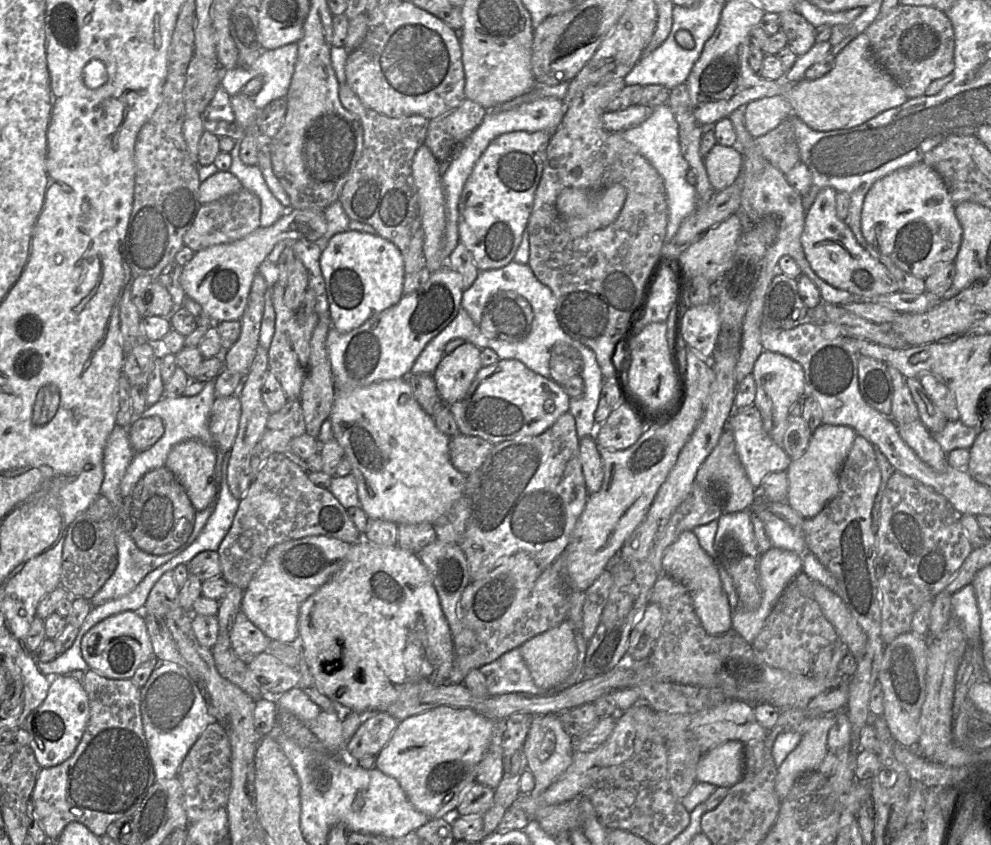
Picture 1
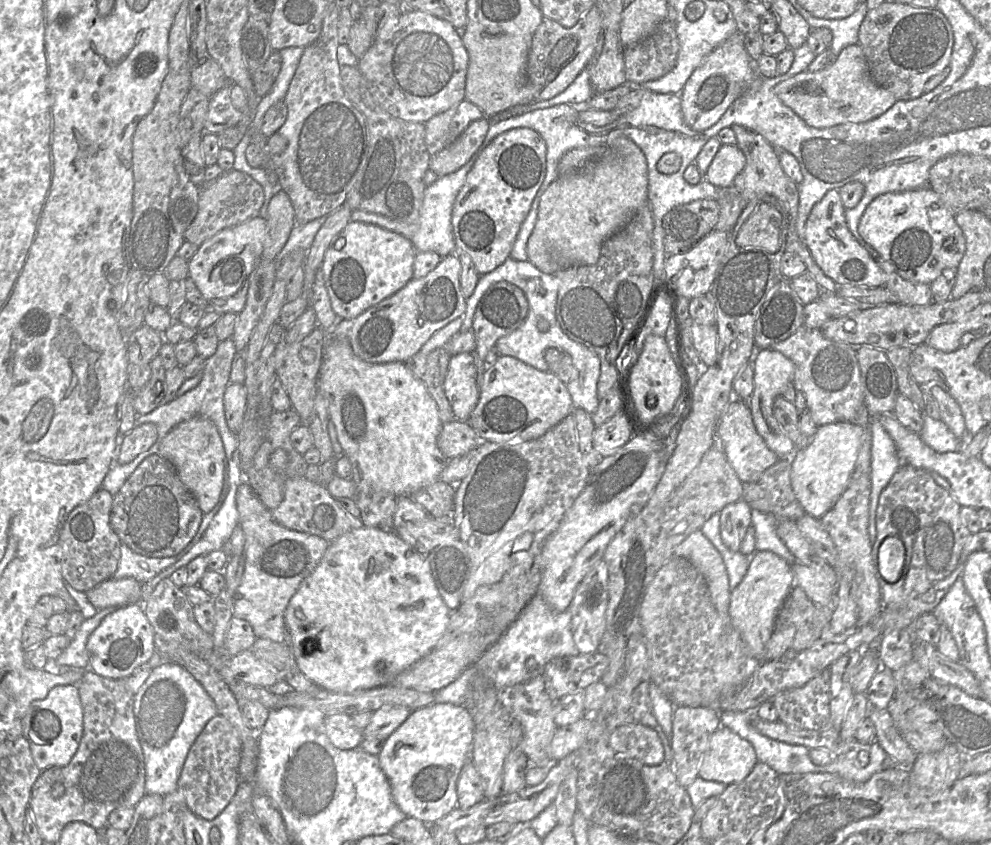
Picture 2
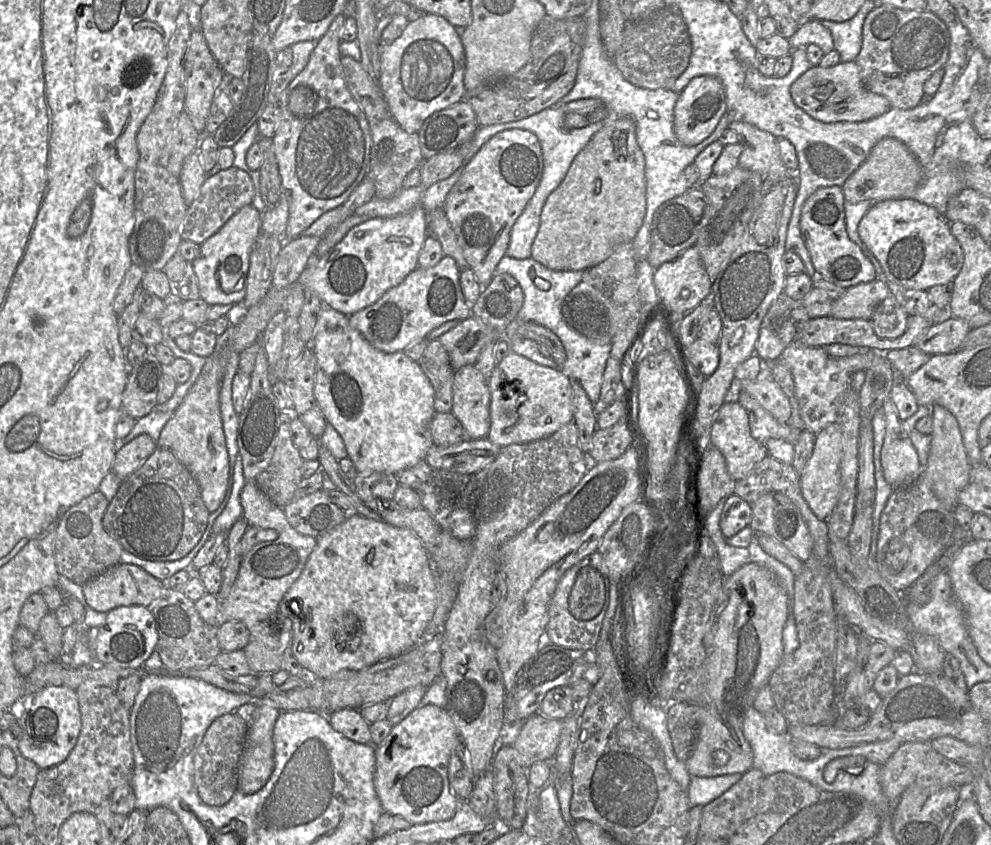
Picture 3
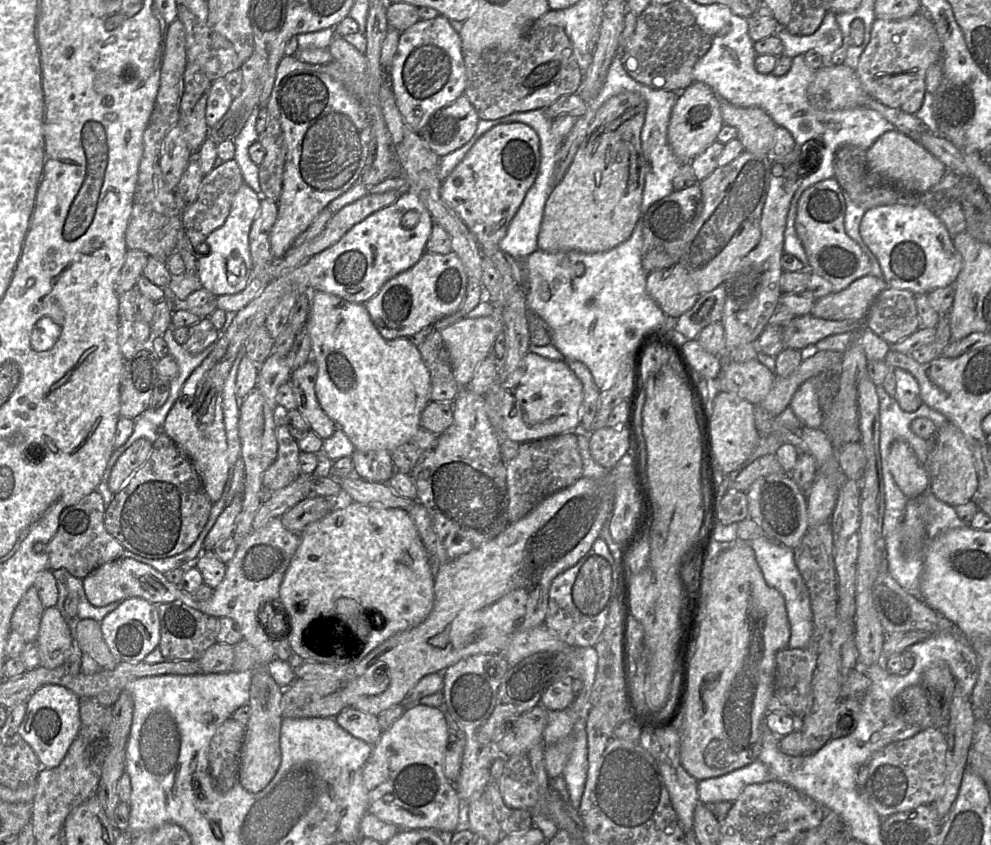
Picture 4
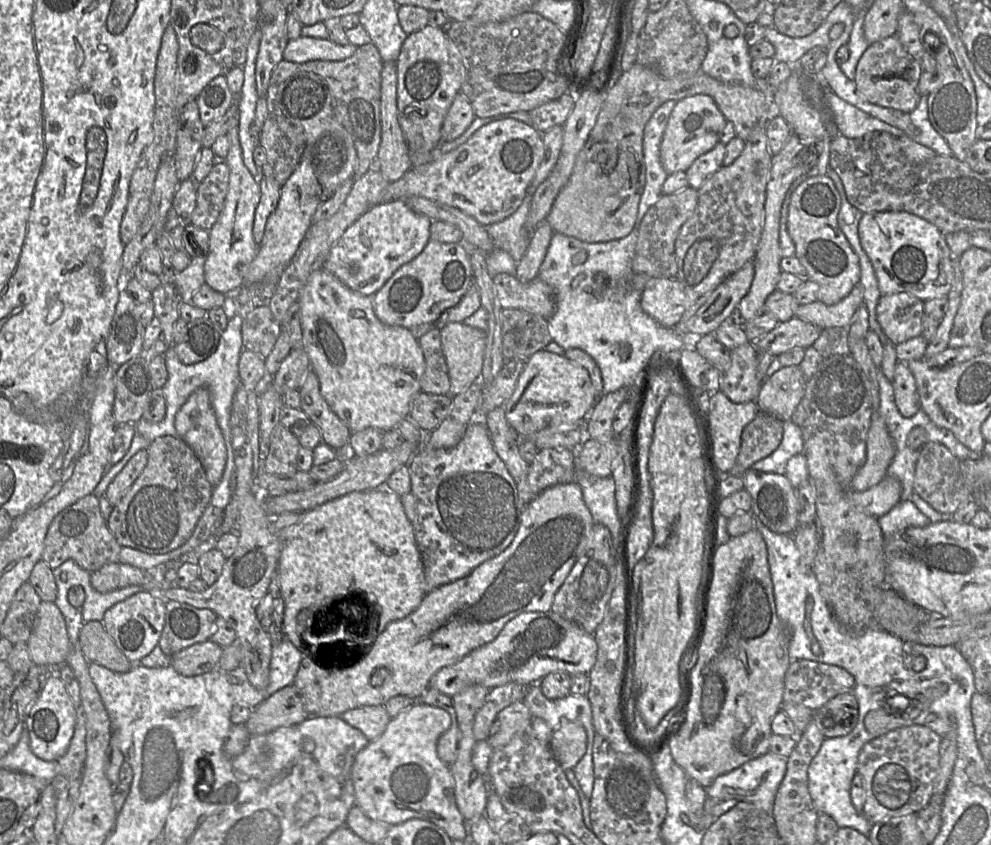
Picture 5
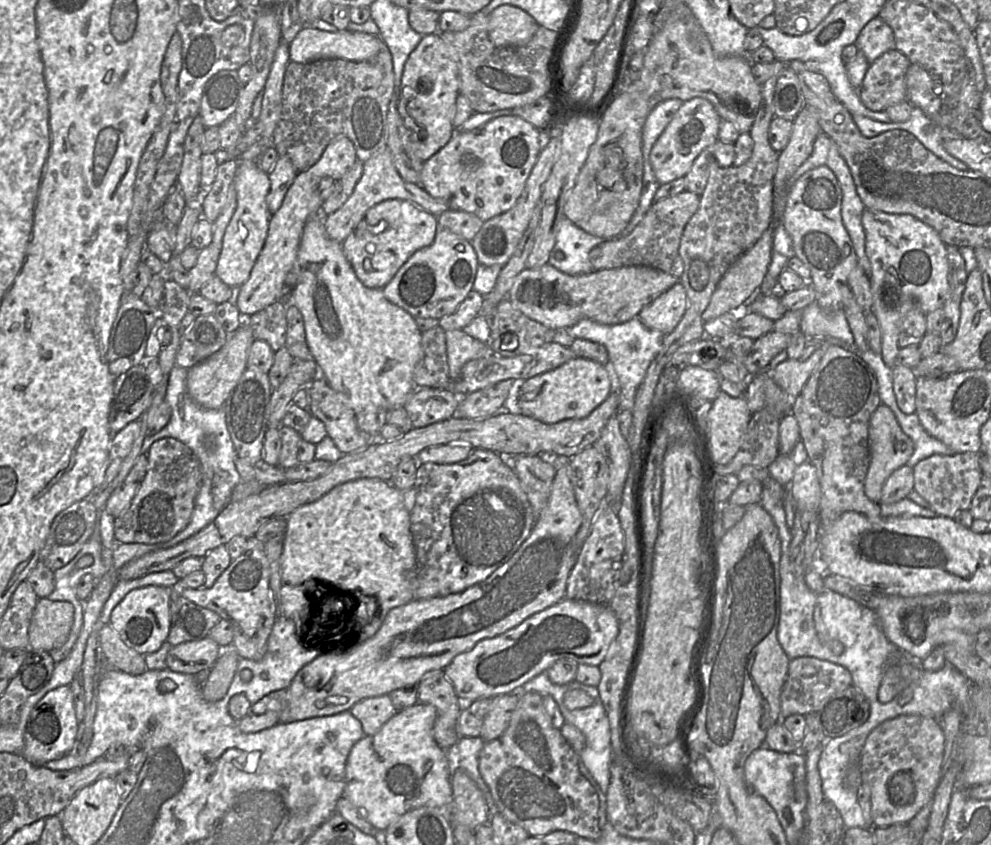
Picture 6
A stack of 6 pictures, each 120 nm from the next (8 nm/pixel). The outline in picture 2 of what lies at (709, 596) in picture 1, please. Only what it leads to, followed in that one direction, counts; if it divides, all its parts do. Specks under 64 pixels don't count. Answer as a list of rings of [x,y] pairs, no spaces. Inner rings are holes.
[[[700,531],[688,535],[673,551],[689,560],[705,578],[710,599],[721,614],[728,614],[730,587],[723,559],[711,541]]]

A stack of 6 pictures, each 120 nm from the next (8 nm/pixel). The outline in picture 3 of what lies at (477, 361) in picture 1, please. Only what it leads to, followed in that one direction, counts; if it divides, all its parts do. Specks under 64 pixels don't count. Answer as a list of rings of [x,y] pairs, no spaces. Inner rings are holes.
[[[466,365],[454,372],[452,413],[461,422],[467,439],[486,438],[490,429],[490,391],[487,379],[474,365]]]

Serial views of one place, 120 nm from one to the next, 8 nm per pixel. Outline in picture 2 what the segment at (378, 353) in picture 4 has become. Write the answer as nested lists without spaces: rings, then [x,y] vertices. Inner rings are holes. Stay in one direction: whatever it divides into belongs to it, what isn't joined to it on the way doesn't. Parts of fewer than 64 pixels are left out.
[[[326,333],[317,386],[328,403],[329,420],[333,422],[344,455],[351,463],[352,480],[358,492],[387,492],[400,497],[411,495],[440,479],[449,461],[438,447],[443,423],[424,381],[415,377],[405,362],[365,362],[353,352],[346,338]]]

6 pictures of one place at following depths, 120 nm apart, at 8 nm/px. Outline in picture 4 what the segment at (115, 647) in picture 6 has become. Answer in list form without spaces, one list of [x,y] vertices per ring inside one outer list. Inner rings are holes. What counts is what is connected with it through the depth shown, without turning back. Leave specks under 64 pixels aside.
[[[82,619],[74,627],[73,638],[82,653],[88,654],[104,670],[114,669],[118,660],[109,650],[101,631],[101,623],[93,619]]]

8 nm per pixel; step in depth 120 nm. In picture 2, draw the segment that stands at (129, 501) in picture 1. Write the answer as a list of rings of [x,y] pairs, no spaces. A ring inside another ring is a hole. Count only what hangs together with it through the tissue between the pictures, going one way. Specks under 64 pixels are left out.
[[[158,454],[147,457],[114,496],[110,525],[121,543],[142,556],[167,558],[178,555],[196,535],[204,513],[194,495],[181,481],[175,466]]]

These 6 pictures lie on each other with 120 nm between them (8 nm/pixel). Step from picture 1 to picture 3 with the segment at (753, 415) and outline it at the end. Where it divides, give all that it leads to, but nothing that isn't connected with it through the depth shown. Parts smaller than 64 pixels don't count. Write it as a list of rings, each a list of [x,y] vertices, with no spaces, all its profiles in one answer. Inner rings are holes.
[[[725,402],[718,410],[711,426],[710,442],[723,454],[728,473],[734,480],[745,478],[769,456],[766,446],[752,436],[749,415],[739,402]]]

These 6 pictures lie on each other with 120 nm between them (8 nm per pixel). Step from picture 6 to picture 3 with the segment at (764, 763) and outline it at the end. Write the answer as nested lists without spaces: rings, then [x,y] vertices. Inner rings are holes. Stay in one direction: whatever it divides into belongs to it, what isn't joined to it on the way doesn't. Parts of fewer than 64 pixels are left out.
[[[740,773],[714,777],[692,776],[687,790],[692,806],[705,806],[720,797],[742,777]]]

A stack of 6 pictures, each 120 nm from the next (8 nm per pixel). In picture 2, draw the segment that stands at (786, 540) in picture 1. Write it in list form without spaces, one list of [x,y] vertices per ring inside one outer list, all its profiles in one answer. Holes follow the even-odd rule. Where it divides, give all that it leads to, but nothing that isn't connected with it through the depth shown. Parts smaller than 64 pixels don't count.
[[[752,509],[751,517],[752,525],[747,529],[739,551],[745,555],[752,555],[756,551],[771,551],[793,564],[796,558],[777,534],[779,518],[756,509]]]

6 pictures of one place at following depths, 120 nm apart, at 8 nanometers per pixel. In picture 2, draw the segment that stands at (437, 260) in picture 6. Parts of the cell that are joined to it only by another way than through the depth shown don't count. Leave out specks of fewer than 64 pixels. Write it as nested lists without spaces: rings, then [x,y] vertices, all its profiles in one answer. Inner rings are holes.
[[[457,253],[443,257],[436,268],[423,278],[412,278],[402,289],[353,319],[339,319],[326,333],[346,338],[353,352],[363,361],[372,364],[405,362],[416,354],[438,330],[464,314],[466,299],[460,288],[461,265]]]

